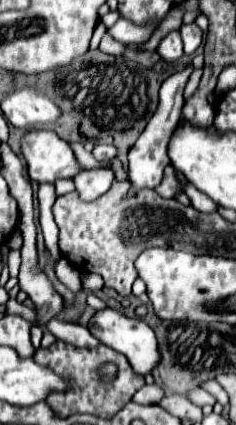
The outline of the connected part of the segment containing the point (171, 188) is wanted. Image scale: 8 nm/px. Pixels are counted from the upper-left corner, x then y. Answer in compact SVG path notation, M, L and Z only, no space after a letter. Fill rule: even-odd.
M169 165L169 167L165 169L165 175L163 175L161 185L157 185L155 191L157 191L161 197L173 197L177 189L181 189L181 185L177 183L177 179L175 179L175 171L173 171L173 167Z

